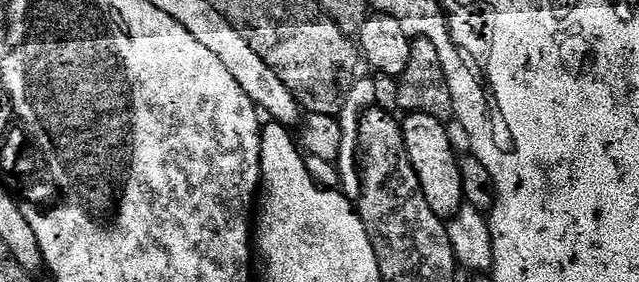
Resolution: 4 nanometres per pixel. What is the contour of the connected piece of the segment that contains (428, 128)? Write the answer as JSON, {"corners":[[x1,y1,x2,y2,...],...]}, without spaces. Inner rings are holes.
{"corners":[[409,113,401,120,404,133,404,145,408,149,408,157,412,161,412,169,420,177,420,189,424,189,424,198,432,208,432,213,444,221,453,219,454,214,463,207,462,186,460,185,460,169,458,168,459,152,454,152,454,143,446,132,447,124,436,117,428,117,428,113]]}

